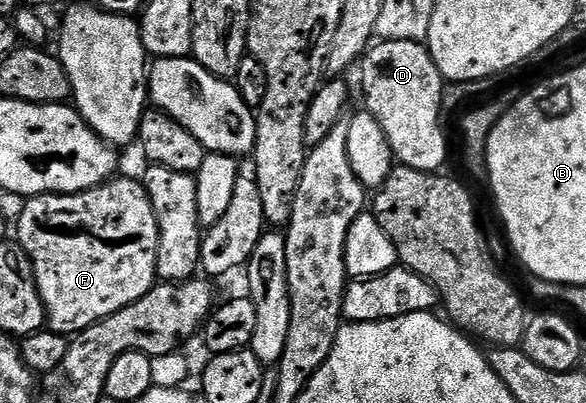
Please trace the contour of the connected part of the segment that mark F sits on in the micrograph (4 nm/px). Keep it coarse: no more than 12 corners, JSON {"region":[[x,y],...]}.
{"region":[[142,180],[30,198],[17,240],[53,333],[157,284]]}

